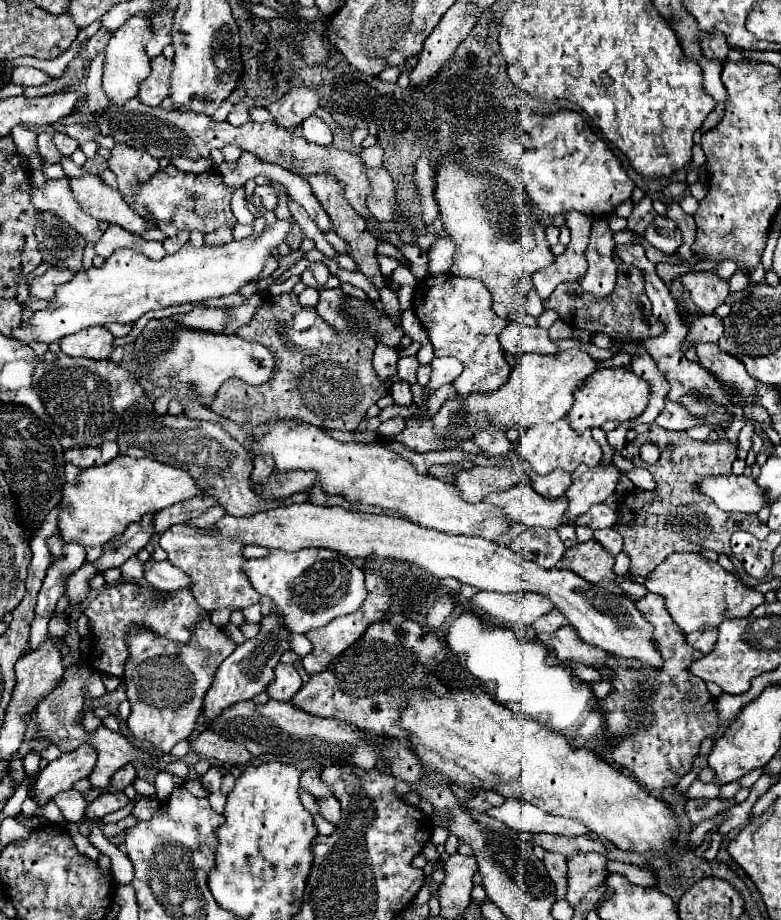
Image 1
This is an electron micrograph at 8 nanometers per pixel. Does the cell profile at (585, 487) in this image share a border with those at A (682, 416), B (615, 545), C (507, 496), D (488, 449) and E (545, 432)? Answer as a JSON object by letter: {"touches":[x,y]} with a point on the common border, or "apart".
{"A":"apart","B":"apart","C":{"touches":[566,508]},"D":"apart","E":{"touches":[585,465]}}

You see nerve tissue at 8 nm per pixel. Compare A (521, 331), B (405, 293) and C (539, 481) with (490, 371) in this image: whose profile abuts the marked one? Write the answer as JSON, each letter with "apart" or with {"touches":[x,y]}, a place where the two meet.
{"A":{"touches":[498,338]},"B":{"touches":[412,297]},"C":"apart"}

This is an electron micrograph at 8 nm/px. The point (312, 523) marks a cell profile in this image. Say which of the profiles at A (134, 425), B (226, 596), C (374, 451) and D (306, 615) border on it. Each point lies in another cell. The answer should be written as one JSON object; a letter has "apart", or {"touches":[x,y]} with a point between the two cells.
{"A":{"touches":[265,510]},"B":{"touches":[223,538]},"C":{"touches":[441,530]},"D":{"touches":[315,547]}}

